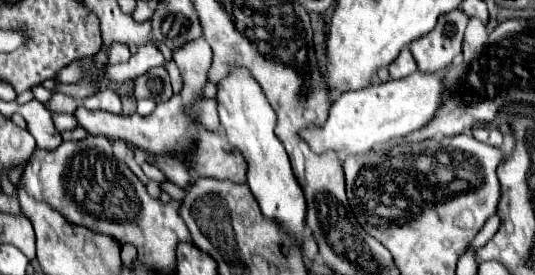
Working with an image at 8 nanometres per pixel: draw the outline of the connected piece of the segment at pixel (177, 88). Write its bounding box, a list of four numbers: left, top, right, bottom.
[166,61,183,93]

